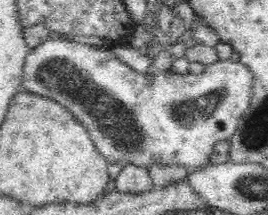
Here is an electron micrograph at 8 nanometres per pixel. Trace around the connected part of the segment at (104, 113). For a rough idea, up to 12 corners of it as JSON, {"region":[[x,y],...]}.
{"region":[[57,39],[22,90],[87,126],[109,164],[210,166],[251,105],[251,69],[146,79]]}

